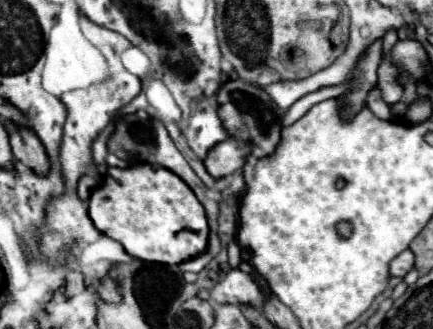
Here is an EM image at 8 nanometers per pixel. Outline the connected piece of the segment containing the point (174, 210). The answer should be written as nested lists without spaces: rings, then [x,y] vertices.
[[[131,162],[125,168],[109,166],[103,184],[115,180],[117,186],[95,186],[91,188],[89,196],[89,218],[93,220],[95,228],[103,232],[105,236],[117,240],[129,256],[135,256],[145,262],[157,262],[157,264],[181,264],[189,258],[195,258],[201,254],[207,246],[209,226],[205,220],[205,210],[201,202],[195,198],[193,190],[173,172],[167,168],[151,168],[147,162]]]

